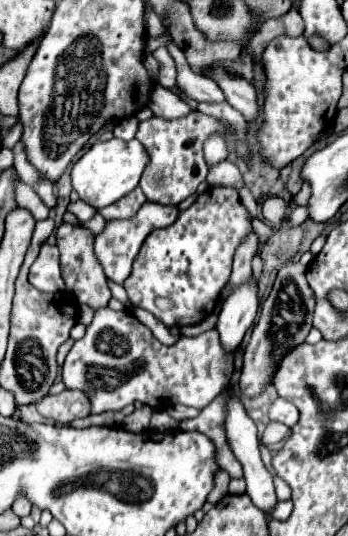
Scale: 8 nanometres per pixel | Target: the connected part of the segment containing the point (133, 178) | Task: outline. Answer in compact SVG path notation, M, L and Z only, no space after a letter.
M111 139L111 141L95 141L93 147L73 165L71 169L71 181L73 189L79 193L79 197L93 205L93 207L107 207L115 203L117 199L129 195L139 185L141 173L145 171L149 163L149 155L137 143L137 139L131 141L121 141L121 139Z

